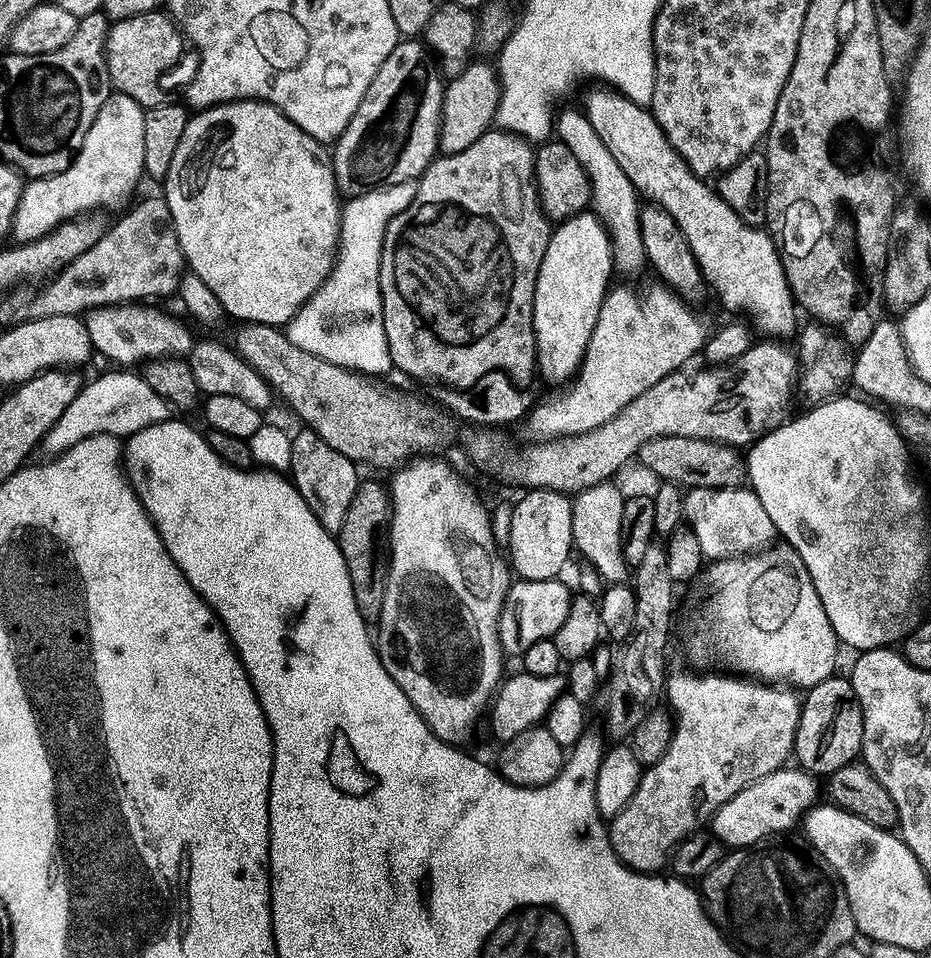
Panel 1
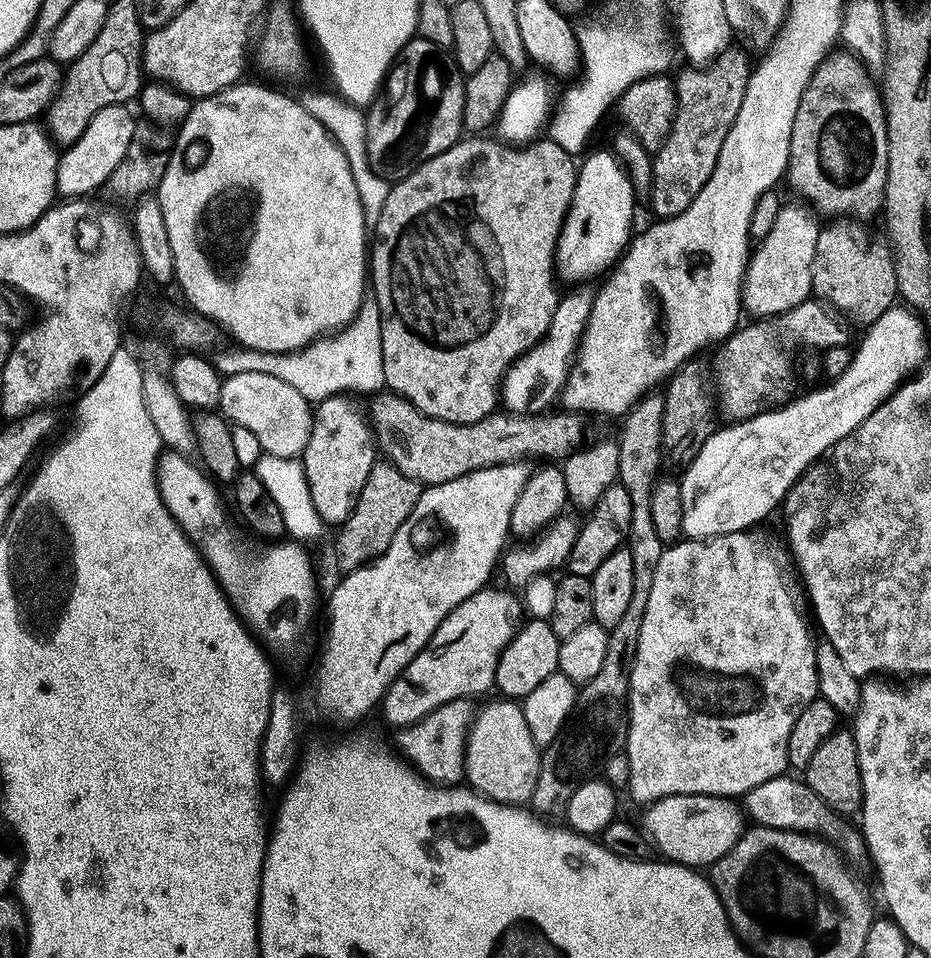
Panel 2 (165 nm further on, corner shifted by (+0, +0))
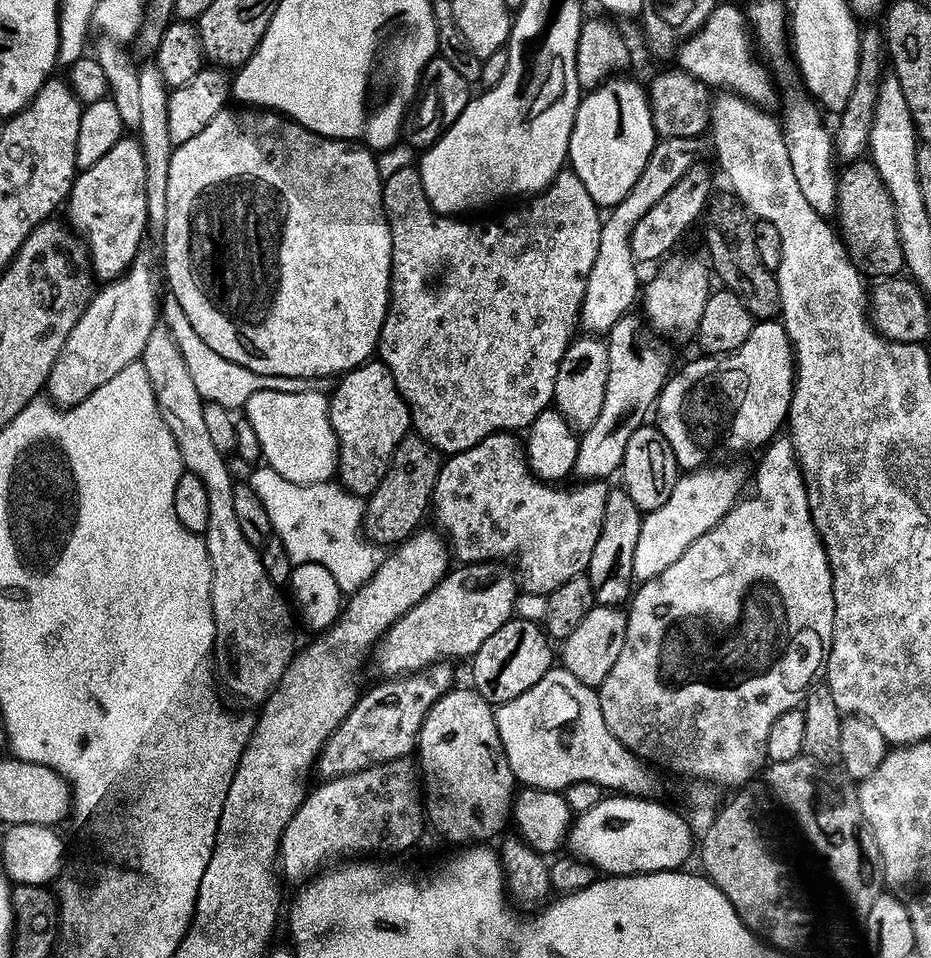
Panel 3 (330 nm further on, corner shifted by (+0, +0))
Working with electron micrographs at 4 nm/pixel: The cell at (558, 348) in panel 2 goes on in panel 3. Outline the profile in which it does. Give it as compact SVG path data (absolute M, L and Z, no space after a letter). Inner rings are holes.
M697 137L660 138L652 147L650 158L646 158L646 166L642 166L642 174L638 174L638 182L630 186L630 194L622 198L603 217L598 242L598 258L594 258L594 266L590 266L590 278L586 280L586 294L580 307L579 327L588 334L607 334L622 317L633 311L632 303L637 303L638 293L642 288L642 279L636 273L638 261L632 252L632 235L634 226L642 222L646 210L654 210L654 205L682 178L689 170L697 167L700 156L700 143Z

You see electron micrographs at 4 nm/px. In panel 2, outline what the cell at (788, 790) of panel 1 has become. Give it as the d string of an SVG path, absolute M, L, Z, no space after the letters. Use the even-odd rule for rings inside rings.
M667 796L647 805L643 812L644 817L638 820L638 824L651 847L660 851L665 861L693 870L707 869L721 860L746 831L746 816L741 805L726 796Z

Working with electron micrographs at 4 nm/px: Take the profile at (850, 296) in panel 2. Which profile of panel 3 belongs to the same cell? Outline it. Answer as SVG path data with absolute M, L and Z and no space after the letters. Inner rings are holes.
M871 159L853 160L839 169L835 219L840 220L839 235L852 257L852 263L861 273L869 277L876 276L874 278L889 278L905 271L904 251L898 234L894 202L890 198L890 190L886 190L886 182L882 182Z

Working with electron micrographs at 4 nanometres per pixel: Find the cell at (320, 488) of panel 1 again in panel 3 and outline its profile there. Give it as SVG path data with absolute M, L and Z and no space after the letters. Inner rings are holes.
M369 359L343 373L335 384L336 389L328 396L328 413L330 426L336 431L340 447L338 480L347 492L367 498L374 490L378 490L378 482L382 482L382 478L392 467L392 455L398 442L402 442L402 438L409 435L412 416L408 413L408 404L400 397L400 391L394 382L394 374L390 374L388 367L380 363L379 359Z

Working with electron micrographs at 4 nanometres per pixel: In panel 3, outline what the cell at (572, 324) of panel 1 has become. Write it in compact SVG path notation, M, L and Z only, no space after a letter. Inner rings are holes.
M609 78L597 88L583 93L580 105L574 118L574 126L569 136L567 163L571 171L582 178L582 186L590 190L590 198L601 209L611 210L626 194L630 194L630 186L638 182L638 174L642 174L642 166L646 166L646 158L650 158L652 147L658 139L656 127L652 121L652 105L645 85L628 78Z

